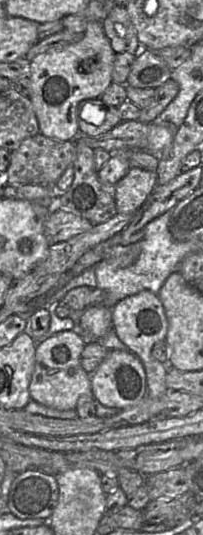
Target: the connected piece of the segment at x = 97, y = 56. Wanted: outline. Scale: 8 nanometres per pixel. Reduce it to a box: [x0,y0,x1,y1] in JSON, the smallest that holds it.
[29,21,115,141]

